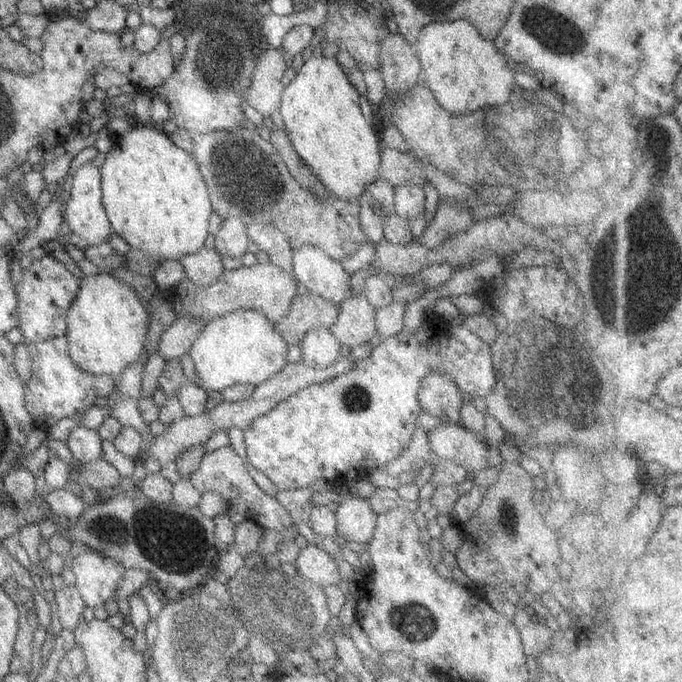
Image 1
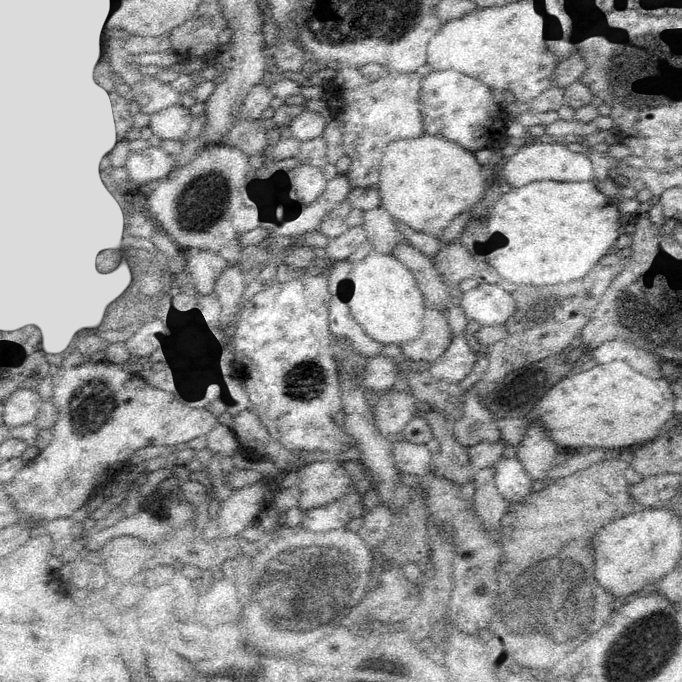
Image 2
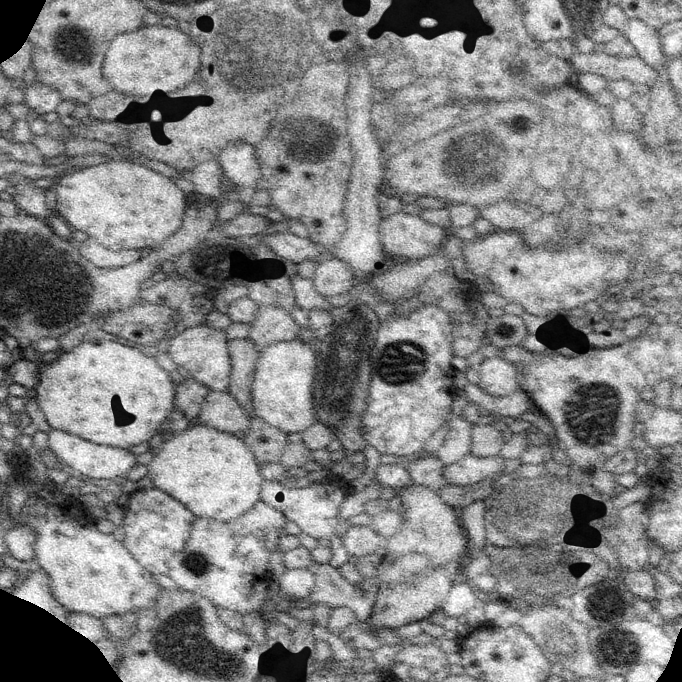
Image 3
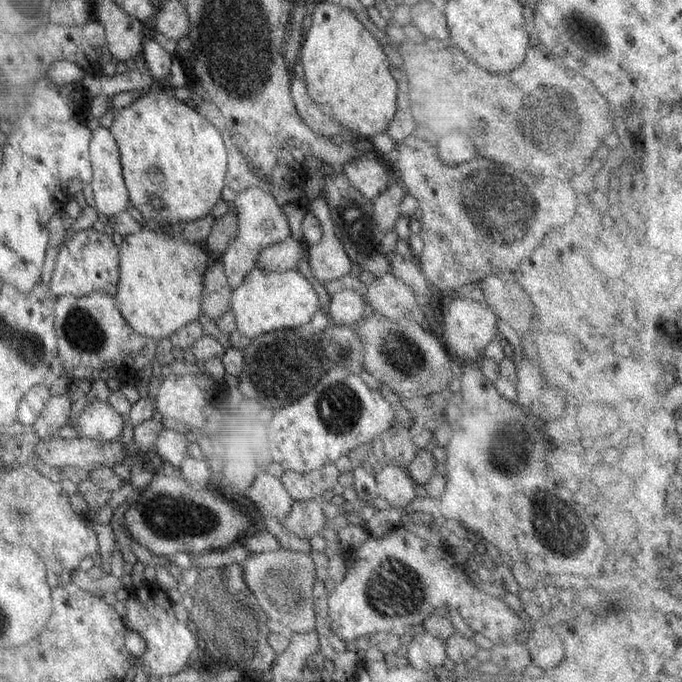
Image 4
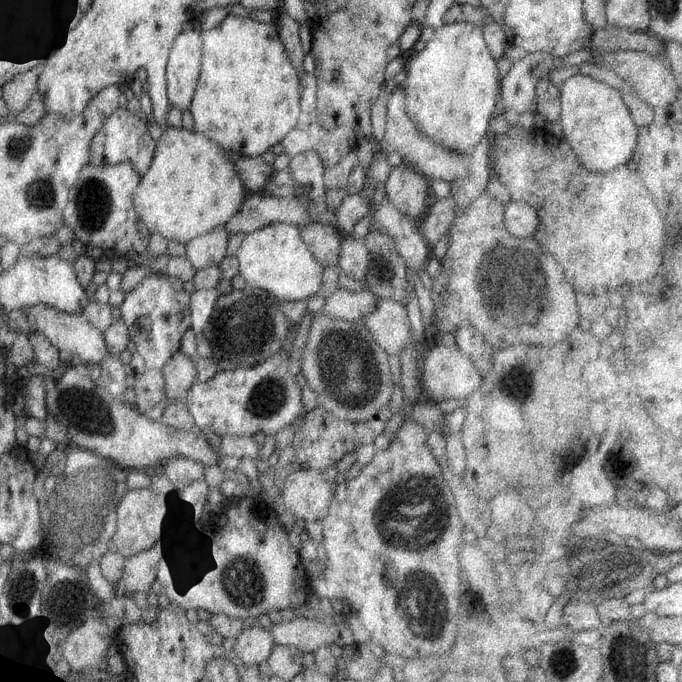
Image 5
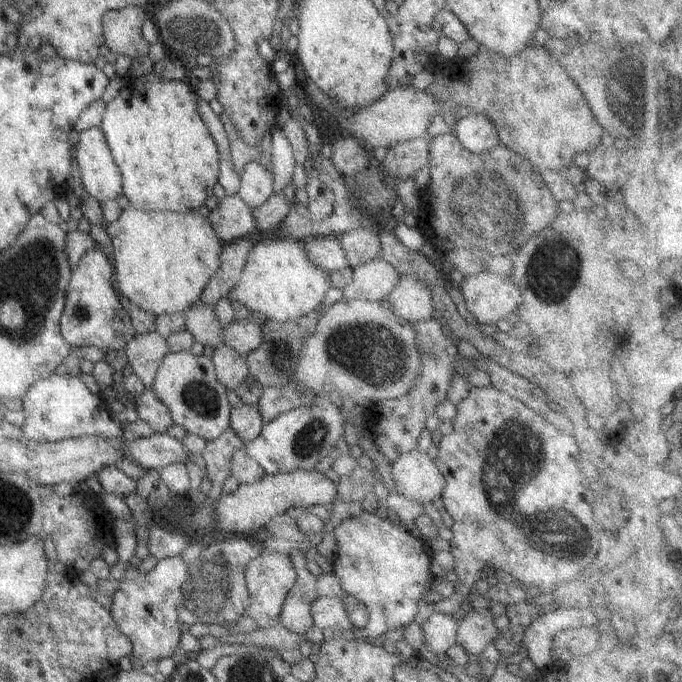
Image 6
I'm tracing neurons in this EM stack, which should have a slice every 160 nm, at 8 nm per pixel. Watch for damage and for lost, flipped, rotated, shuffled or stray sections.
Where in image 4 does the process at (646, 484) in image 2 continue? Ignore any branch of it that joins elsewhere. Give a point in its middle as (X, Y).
(430, 20)

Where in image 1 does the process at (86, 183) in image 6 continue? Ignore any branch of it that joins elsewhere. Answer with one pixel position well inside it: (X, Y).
(84, 212)

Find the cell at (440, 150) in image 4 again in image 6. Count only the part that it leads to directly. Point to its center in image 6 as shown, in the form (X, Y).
(475, 133)

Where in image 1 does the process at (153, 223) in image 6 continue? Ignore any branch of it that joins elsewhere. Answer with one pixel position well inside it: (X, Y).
(106, 325)

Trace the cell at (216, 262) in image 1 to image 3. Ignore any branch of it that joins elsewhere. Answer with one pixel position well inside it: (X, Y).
(220, 410)

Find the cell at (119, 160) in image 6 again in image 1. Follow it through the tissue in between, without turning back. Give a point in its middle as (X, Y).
(153, 195)

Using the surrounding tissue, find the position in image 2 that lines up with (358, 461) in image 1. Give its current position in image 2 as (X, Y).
(249, 394)

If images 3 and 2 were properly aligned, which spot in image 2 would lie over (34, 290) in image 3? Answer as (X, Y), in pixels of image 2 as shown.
(668, 295)

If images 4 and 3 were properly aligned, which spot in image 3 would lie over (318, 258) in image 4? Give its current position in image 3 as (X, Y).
(258, 319)

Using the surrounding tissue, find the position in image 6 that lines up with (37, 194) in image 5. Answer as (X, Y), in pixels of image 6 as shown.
(29, 344)

